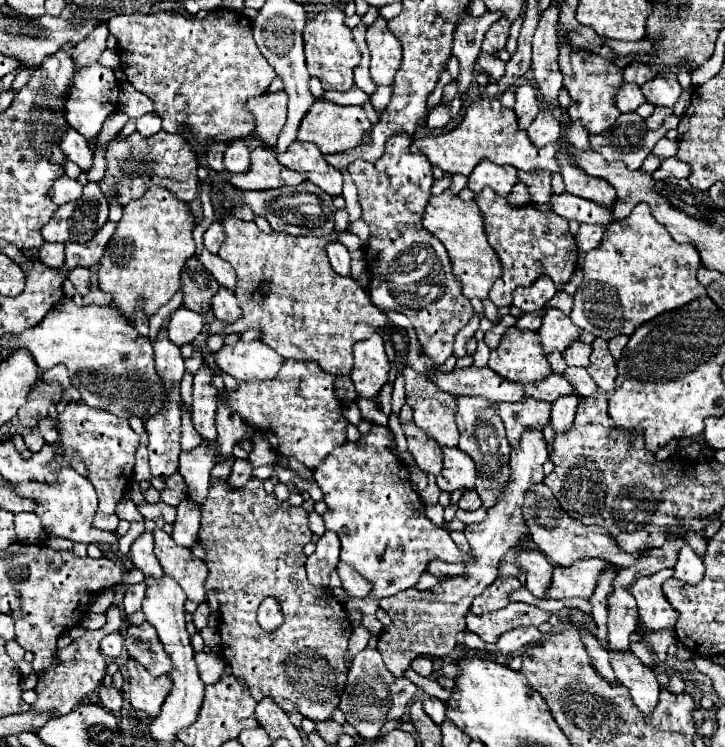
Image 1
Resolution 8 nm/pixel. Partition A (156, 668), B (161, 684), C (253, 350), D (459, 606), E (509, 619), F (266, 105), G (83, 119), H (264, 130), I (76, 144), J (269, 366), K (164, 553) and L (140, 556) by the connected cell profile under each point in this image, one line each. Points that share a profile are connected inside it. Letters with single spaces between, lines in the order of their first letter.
A
B
C J
D
E
F H
G
I
K
L

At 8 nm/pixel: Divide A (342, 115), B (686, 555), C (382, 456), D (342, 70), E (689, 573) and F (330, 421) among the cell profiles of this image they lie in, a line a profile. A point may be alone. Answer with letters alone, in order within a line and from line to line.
A
B E
C
D
F

